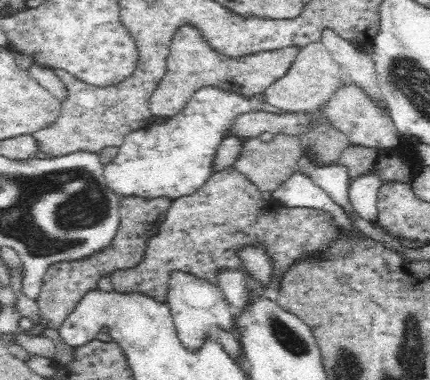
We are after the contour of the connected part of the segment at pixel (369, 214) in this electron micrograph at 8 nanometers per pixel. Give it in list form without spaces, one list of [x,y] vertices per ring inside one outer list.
[[[372,175],[357,179],[348,189],[350,202],[361,221],[376,223],[380,212],[378,197],[380,183]]]

